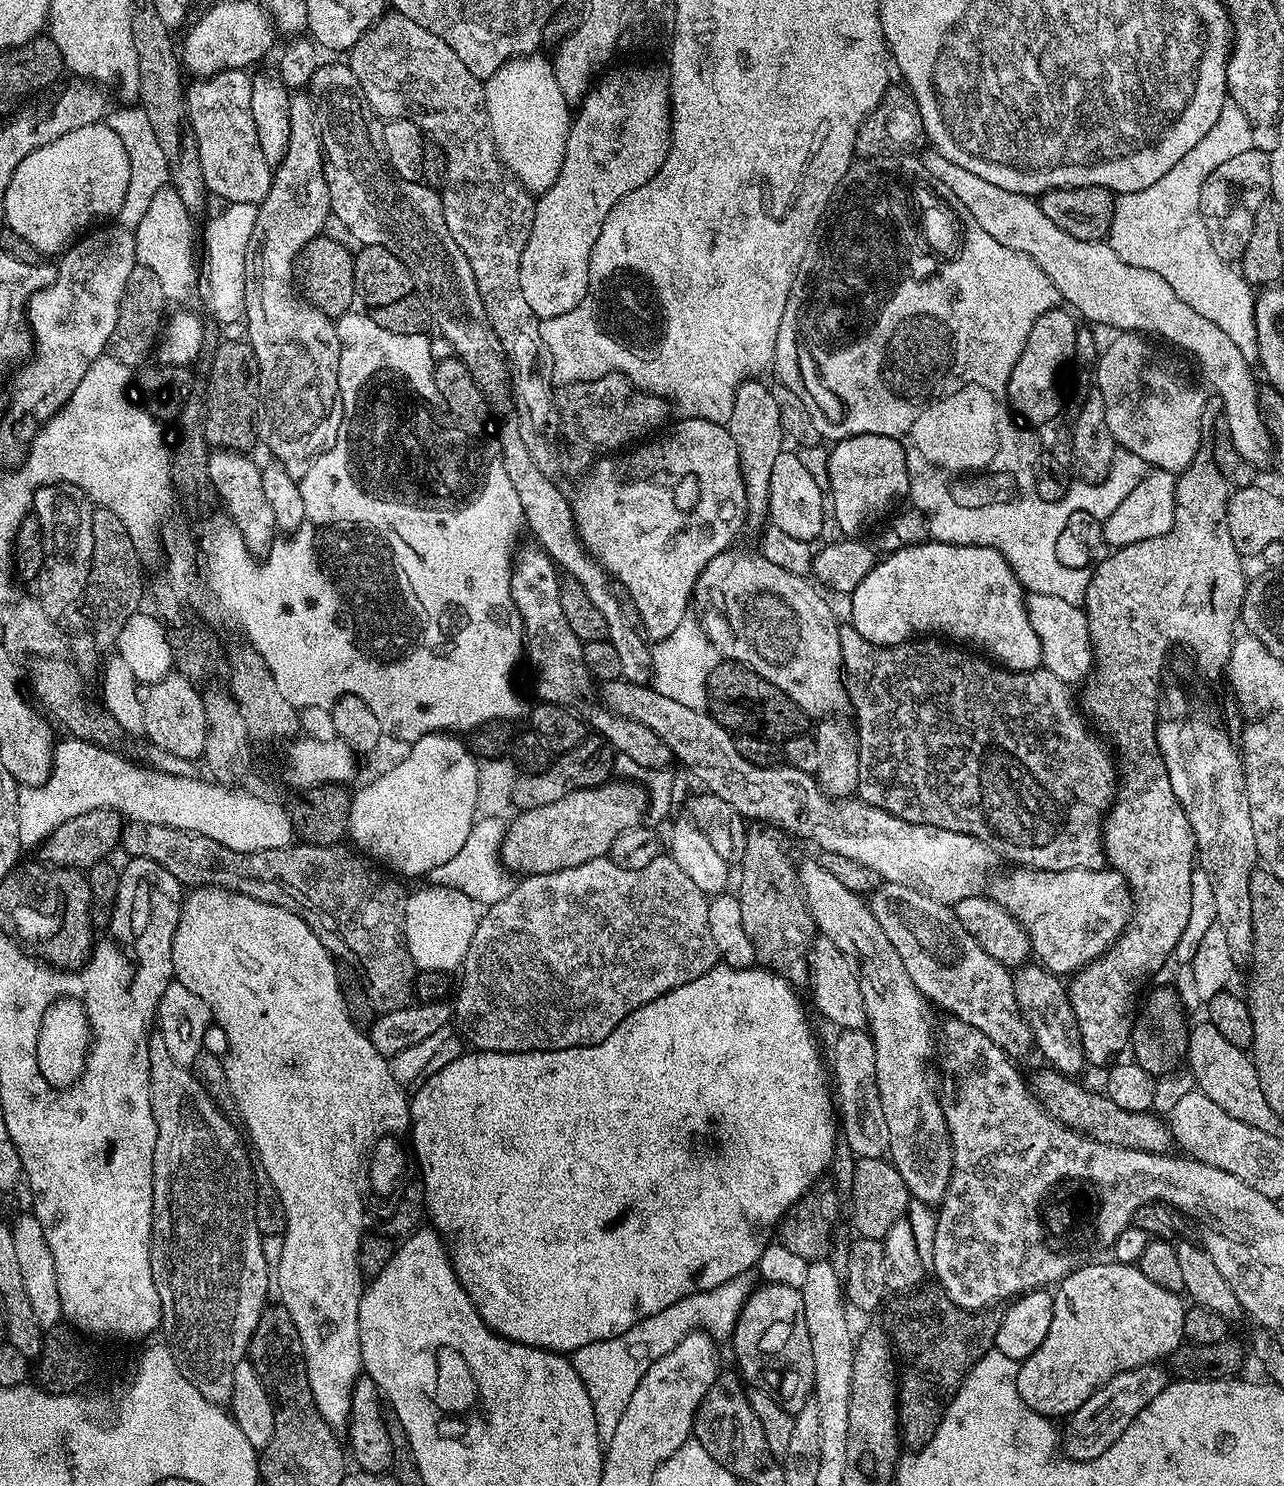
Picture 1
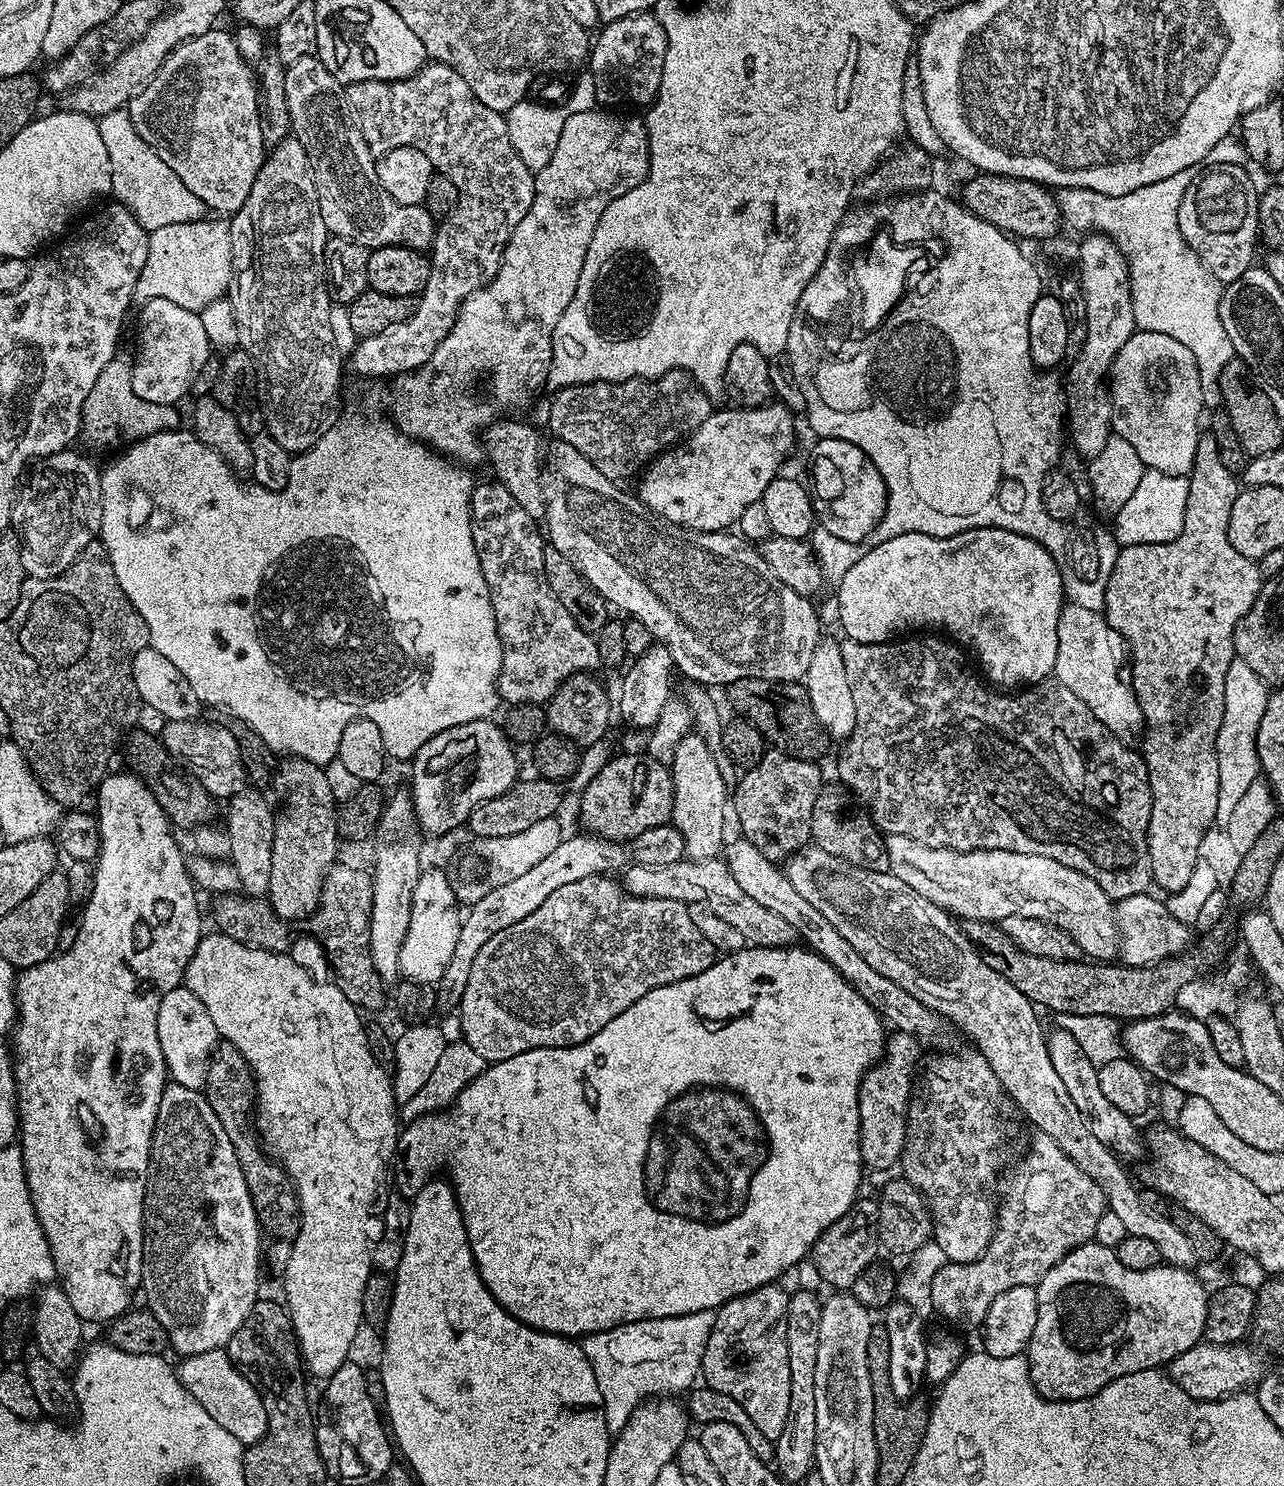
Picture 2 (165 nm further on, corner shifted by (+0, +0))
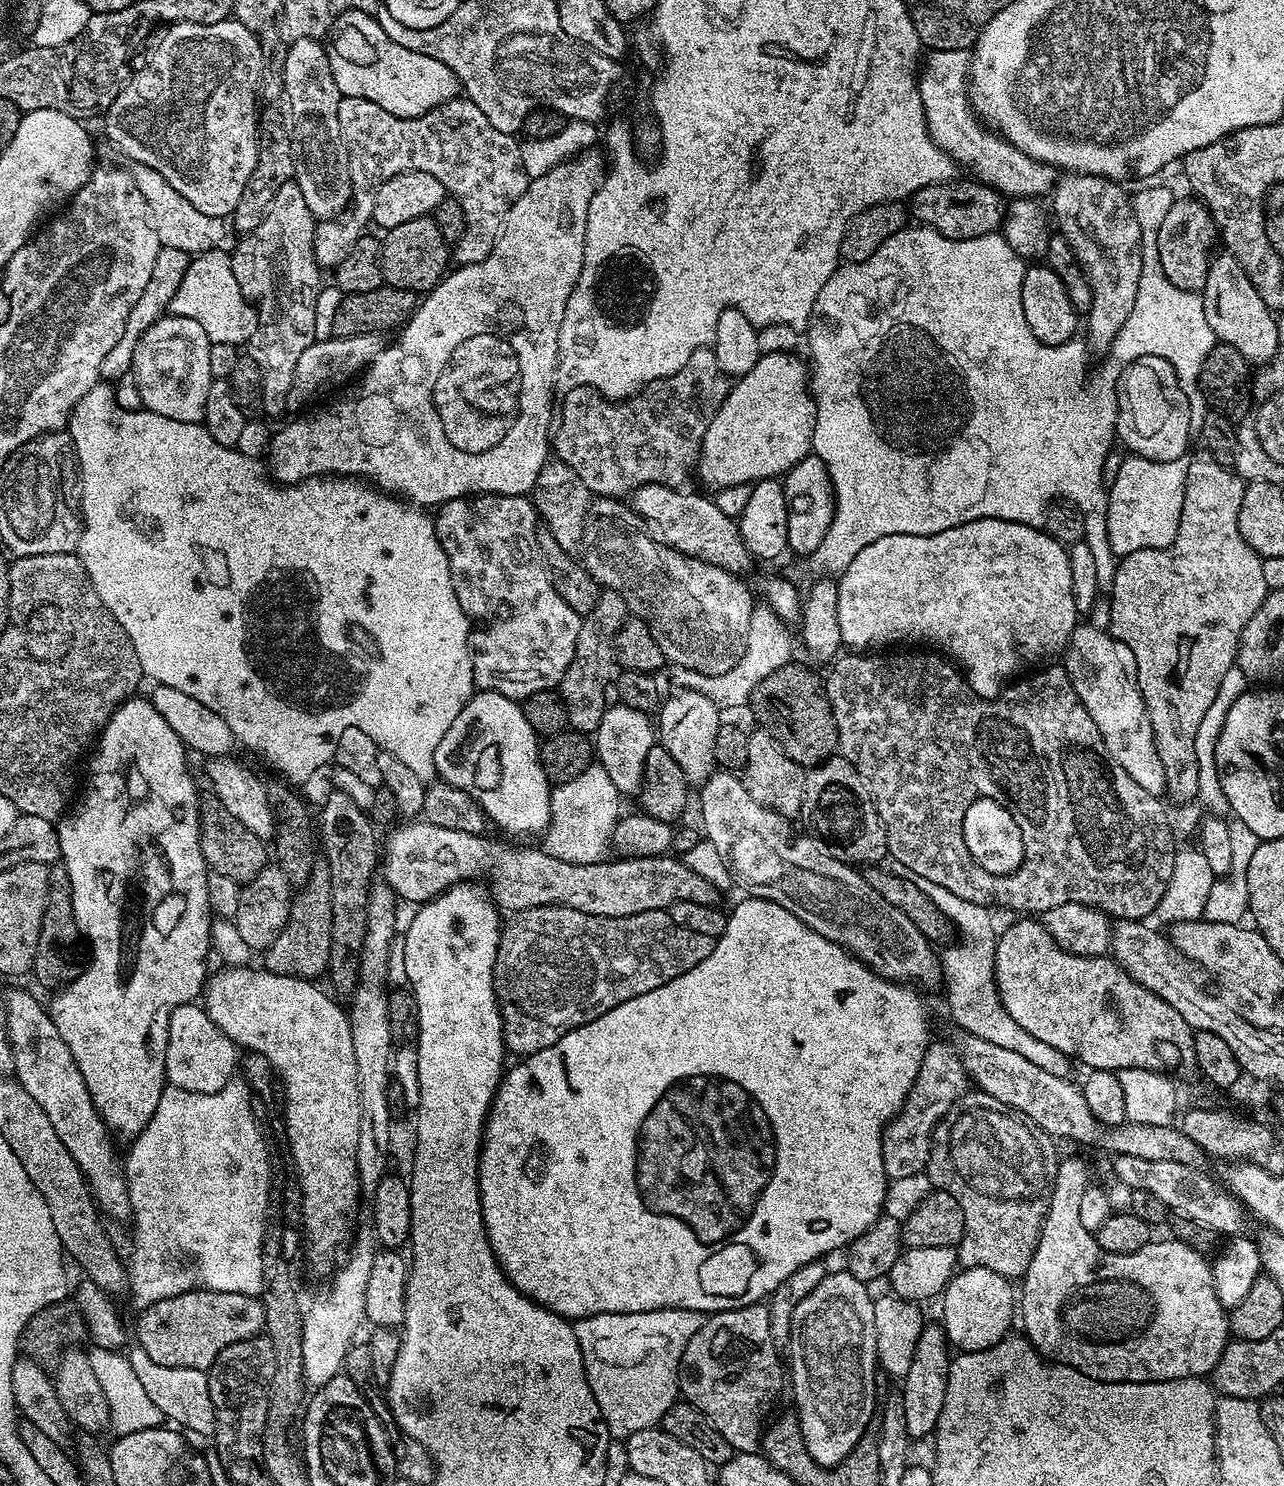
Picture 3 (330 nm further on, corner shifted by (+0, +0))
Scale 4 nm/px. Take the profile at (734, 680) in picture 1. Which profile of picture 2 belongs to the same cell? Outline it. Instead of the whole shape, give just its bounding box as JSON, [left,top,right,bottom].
[727,678,830,761]

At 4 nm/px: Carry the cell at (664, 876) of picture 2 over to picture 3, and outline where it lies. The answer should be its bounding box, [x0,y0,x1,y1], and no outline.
[382,822,718,918]

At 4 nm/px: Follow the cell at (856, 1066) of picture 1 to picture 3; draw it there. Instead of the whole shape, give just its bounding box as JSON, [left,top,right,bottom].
[882,1043,969,1181]

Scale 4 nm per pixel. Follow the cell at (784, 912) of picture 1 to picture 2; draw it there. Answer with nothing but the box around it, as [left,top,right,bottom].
[734,750,822,858]

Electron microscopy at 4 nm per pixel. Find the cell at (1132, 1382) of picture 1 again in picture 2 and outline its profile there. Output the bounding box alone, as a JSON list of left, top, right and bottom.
[1166,1342,1266,1400]

